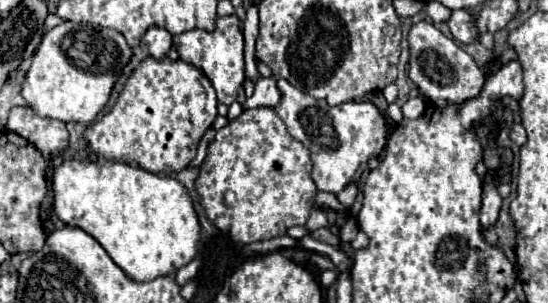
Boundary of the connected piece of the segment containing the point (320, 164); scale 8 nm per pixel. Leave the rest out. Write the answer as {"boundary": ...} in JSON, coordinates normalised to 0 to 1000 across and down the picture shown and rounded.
{"boundary":[[[507,257],[507,290],[515,323],[500,363],[518,396],[526,436],[566,495],[569,594],[580,627],[602,640],[624,634],[661,535],[697,508],[708,455],[708,416],[704,389],[679,337],[628,337],[620,350],[599,350],[595,330],[577,330],[566,310],[555,310],[518,257]]]}

